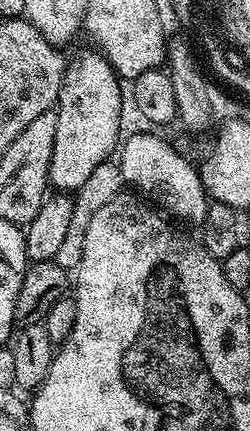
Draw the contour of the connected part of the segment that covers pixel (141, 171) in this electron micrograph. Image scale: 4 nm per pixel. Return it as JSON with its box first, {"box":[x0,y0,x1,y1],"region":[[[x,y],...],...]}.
{"box":[121,133,208,223],"region":[[[138,133],[127,141],[125,138],[121,153],[122,180],[127,186],[135,185],[139,194],[147,193],[142,195],[171,218],[179,217],[182,221],[194,223],[200,223],[206,218],[208,194],[202,185],[202,176],[199,175],[195,162],[192,163],[184,154],[177,153],[164,138],[153,137],[150,133]]]}

